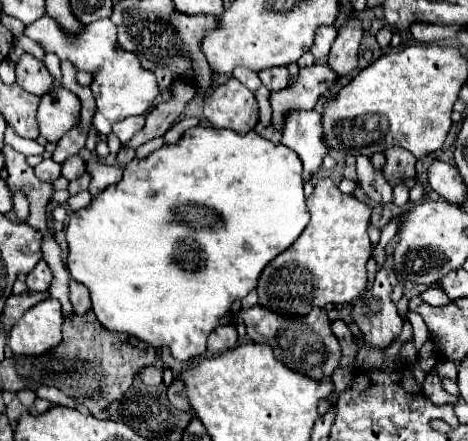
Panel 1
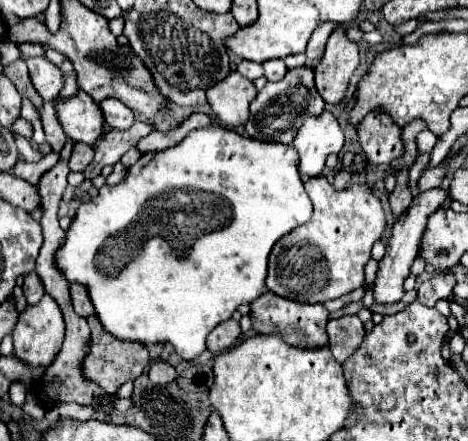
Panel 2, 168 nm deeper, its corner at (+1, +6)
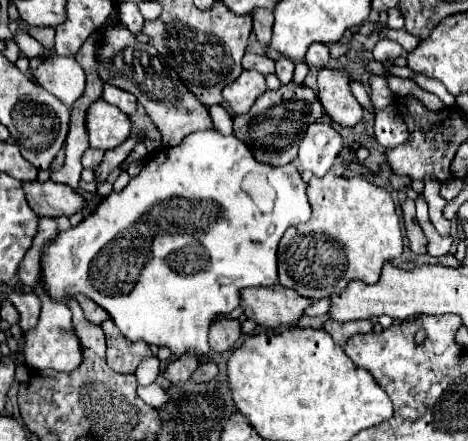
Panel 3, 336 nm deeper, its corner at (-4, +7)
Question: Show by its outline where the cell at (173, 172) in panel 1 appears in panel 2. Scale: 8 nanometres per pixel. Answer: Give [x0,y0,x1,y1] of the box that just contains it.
[56,125,312,361]

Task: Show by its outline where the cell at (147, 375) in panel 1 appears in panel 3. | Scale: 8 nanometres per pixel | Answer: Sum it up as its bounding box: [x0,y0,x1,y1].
[163,354,199,382]

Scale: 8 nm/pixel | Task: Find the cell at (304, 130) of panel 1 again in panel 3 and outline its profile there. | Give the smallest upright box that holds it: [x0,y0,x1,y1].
[293,124,343,176]

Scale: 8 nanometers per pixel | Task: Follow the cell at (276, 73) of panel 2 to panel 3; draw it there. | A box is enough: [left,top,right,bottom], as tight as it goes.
[275,56,295,84]

